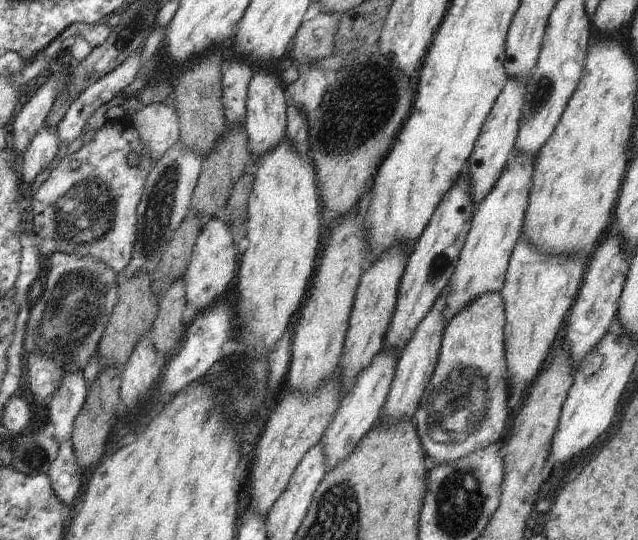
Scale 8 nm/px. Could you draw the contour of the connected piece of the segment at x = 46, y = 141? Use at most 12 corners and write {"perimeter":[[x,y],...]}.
{"perimeter":[[43,125],[20,156],[21,182],[30,185],[59,151],[56,127]]}

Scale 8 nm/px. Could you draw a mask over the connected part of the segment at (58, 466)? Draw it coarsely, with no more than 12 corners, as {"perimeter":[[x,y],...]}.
{"perimeter":[[70,439],[60,444],[47,473],[56,497],[70,504],[85,476]]}

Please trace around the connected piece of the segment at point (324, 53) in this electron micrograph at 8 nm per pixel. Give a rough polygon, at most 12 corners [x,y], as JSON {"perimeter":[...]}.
{"perimeter":[[339,15],[304,20],[293,38],[298,63],[335,52]]}

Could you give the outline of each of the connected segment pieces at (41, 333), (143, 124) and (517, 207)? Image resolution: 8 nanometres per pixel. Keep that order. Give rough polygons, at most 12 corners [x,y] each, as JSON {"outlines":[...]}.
{"outlines":[[[59,251],[23,341],[47,403],[82,371],[118,301],[101,261]],[[172,105],[140,106],[128,118],[156,162],[179,140]],[[512,154],[475,208],[445,326],[502,291],[523,234],[535,158]]]}

